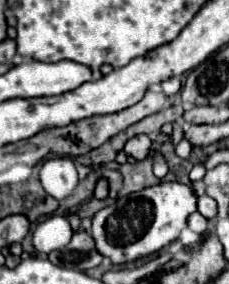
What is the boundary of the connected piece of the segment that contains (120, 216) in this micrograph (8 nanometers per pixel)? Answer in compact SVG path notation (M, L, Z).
M159 182L157 186L117 198L93 216L91 236L97 240L97 250L109 256L115 264L133 262L149 256L173 242L187 226L187 216L197 210L197 196L191 186L179 182Z

